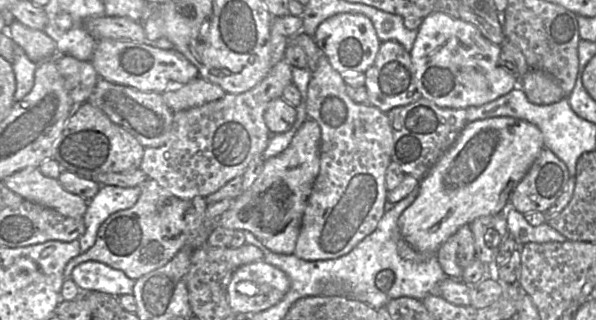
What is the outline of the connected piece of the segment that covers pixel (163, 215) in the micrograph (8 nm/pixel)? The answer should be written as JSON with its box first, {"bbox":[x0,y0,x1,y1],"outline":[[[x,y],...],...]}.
{"bbox":[64,178,207,281],"outline":[[[148,178],[141,185],[141,193],[135,205],[111,214],[99,227],[94,245],[66,264],[64,278],[70,278],[77,265],[96,261],[121,270],[136,281],[166,265],[196,236],[205,221],[207,206],[205,198],[201,196],[182,200]]]}

